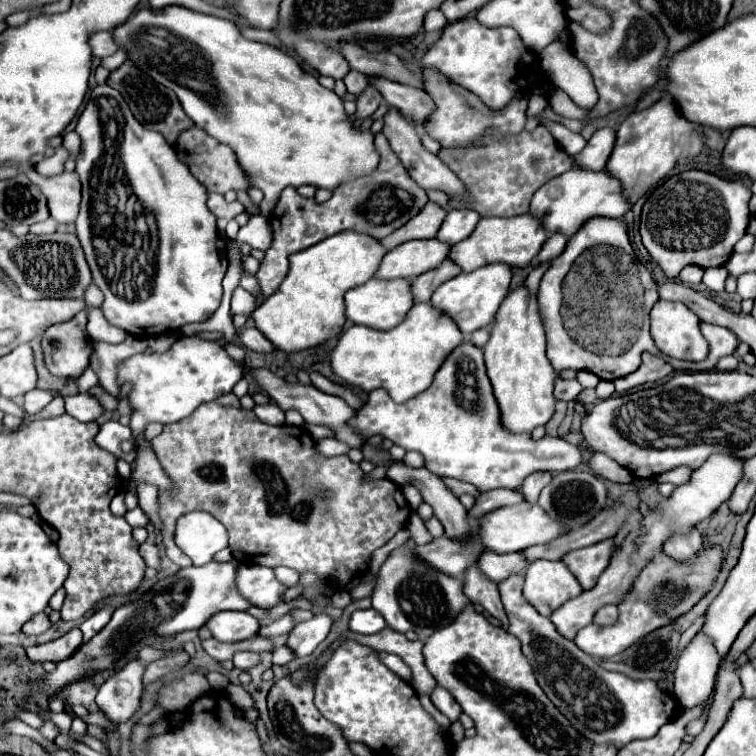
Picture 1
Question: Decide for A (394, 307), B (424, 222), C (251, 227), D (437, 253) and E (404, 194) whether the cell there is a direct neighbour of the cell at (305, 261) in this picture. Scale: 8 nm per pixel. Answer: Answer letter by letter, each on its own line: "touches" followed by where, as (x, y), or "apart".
A: touches (350, 289)
B: touches (384, 245)
C: apart
D: touches (380, 262)
E: touches (315, 244)

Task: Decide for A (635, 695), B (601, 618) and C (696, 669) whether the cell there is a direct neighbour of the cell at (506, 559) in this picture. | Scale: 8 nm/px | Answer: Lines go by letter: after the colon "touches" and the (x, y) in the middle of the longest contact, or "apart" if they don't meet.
A: touches (510, 576)
B: apart
C: apart

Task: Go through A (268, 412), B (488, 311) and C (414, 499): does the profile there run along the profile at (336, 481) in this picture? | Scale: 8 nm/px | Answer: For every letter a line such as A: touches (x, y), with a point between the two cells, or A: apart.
A: touches (265, 422)
B: apart
C: touches (405, 498)

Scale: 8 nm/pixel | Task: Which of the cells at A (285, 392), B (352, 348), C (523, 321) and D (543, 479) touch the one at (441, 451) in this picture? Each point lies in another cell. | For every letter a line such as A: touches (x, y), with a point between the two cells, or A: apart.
A: touches (356, 427)
B: touches (419, 392)
C: touches (496, 398)
D: touches (535, 472)

